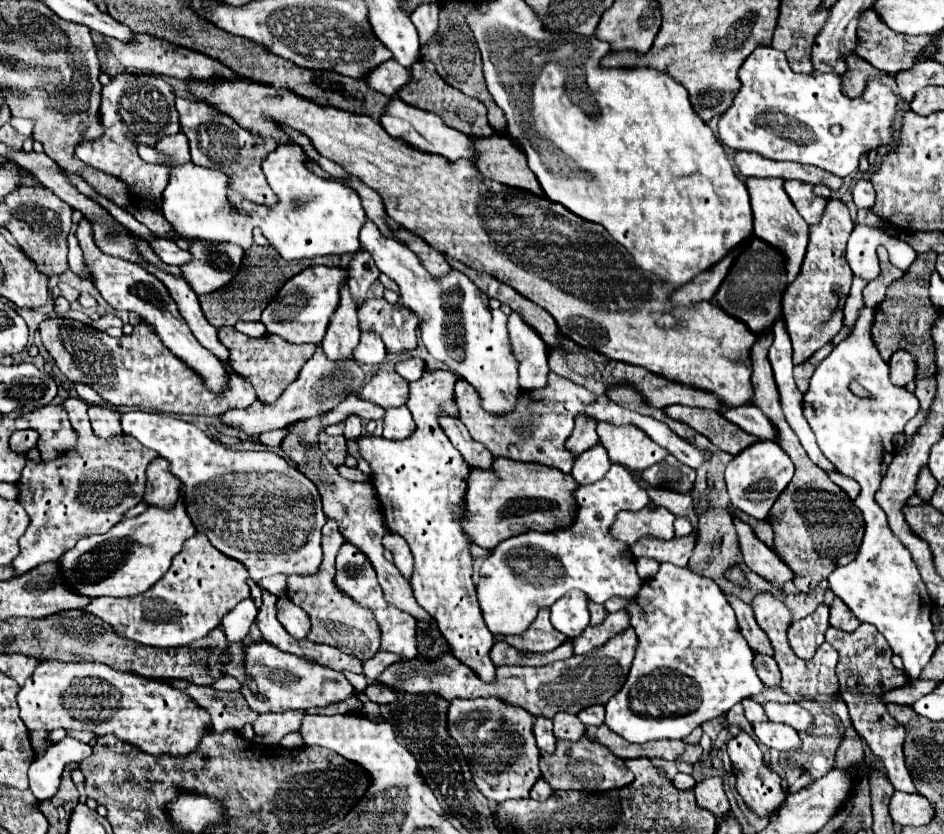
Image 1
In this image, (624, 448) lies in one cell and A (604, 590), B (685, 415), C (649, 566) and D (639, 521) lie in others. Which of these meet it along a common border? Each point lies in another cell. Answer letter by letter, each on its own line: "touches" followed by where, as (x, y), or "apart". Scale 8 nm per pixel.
A: touches (621, 465)
B: apart
C: apart
D: apart

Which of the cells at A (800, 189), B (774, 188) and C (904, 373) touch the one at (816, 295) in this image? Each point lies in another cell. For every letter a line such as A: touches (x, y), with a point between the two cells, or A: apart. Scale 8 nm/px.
A: touches (821, 216)
B: touches (804, 256)
C: apart

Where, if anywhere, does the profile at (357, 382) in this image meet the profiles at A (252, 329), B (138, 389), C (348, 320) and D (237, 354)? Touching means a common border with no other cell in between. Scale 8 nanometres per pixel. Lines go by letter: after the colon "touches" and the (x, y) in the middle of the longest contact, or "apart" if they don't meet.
A: apart
B: touches (238, 408)
C: touches (332, 358)
D: touches (290, 383)

